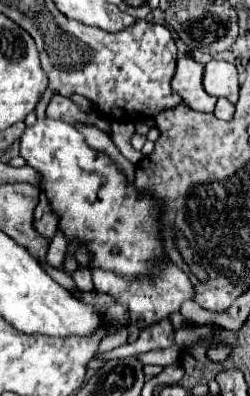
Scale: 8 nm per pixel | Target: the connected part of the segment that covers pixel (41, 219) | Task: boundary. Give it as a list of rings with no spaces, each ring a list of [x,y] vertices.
[[[41,195],[39,199],[39,205],[35,207],[35,217],[33,217],[33,225],[35,229],[39,229],[39,233],[43,233],[43,237],[51,239],[57,231],[57,217],[51,213],[49,209],[49,201],[45,195]]]

